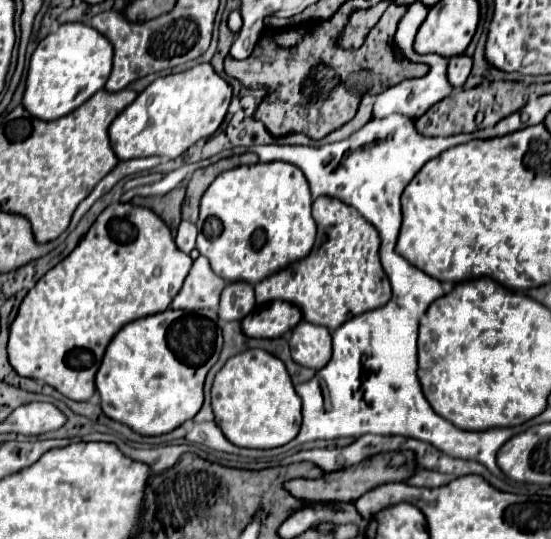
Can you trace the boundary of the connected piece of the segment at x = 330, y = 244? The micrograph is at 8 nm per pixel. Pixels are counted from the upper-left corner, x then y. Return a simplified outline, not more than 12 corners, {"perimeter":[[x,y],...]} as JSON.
{"perimeter":[[317,198],[307,258],[255,284],[333,332],[391,300],[379,234]]}

